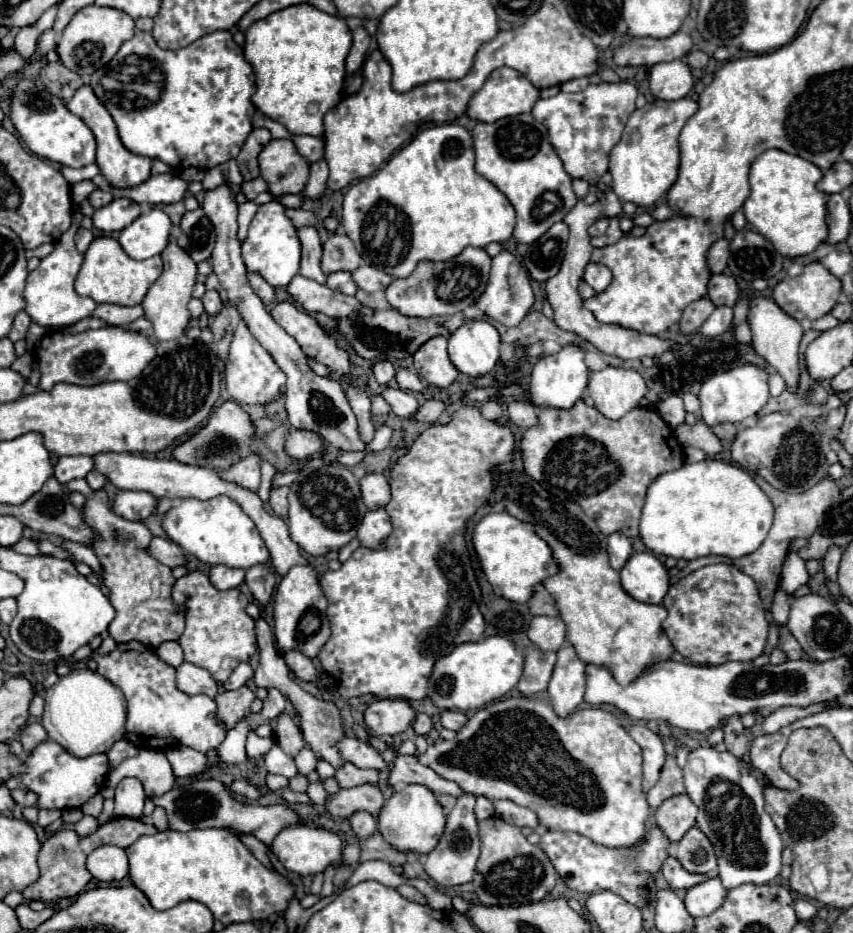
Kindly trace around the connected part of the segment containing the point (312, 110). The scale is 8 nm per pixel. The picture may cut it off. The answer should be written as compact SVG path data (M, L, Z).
M308 3L274 11L266 19L254 21L246 31L244 57L252 65L256 75L254 105L270 119L282 123L292 135L322 135L322 119L330 107L336 107L342 99L342 87L346 79L346 55L350 51L352 33L346 21L338 15L328 15Z

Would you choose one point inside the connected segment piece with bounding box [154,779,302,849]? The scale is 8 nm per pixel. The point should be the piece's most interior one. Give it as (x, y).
(205, 803)

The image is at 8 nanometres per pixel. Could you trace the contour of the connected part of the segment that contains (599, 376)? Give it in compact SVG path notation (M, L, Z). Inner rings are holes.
M608 365L602 371L592 371L588 381L588 393L594 399L596 409L608 419L620 419L630 409L638 407L638 401L646 391L642 375L624 367Z

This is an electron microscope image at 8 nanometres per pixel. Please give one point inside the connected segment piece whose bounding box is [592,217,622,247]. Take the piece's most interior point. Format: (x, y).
(613, 233)

